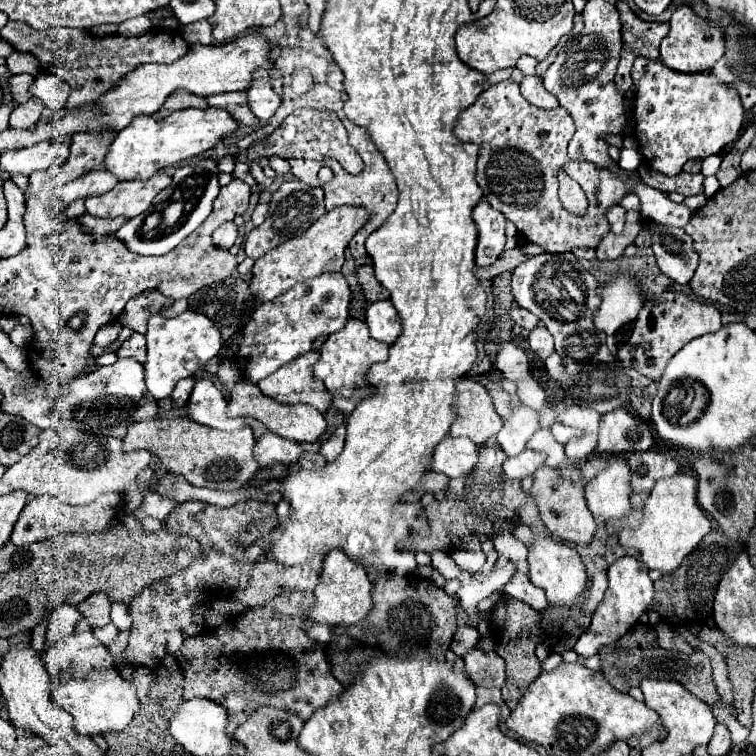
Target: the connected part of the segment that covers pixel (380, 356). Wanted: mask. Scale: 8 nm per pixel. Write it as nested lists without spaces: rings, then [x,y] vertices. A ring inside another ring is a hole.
[[[348,319],[344,329],[332,333],[324,341],[324,345],[320,349],[320,359],[314,365],[314,377],[326,385],[328,393],[332,395],[332,405],[348,415],[354,411],[354,407],[362,399],[370,397],[370,393],[372,393],[372,389],[364,377],[368,365],[372,365],[376,361],[386,361],[386,359],[388,359],[388,345],[372,339],[368,335],[364,321]]]

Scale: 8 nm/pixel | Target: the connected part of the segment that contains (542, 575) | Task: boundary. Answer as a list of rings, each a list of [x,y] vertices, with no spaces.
[[[536,537],[534,543],[530,545],[530,553],[528,553],[528,565],[530,565],[530,581],[546,591],[548,603],[550,605],[564,605],[570,607],[574,603],[574,599],[586,589],[586,567],[580,561],[580,555],[576,553],[576,549],[558,543],[550,537]]]

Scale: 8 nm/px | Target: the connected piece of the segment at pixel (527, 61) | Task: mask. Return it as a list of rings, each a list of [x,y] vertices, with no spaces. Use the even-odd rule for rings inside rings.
[[[522,55],[520,59],[518,59],[518,63],[516,63],[516,67],[524,73],[524,75],[534,75],[534,71],[536,71],[536,59],[534,57],[530,57],[530,55]]]

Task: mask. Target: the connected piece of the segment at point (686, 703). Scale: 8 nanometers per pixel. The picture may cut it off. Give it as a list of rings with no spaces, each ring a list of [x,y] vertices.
[[[644,679],[640,683],[640,689],[646,697],[646,705],[650,705],[650,709],[654,709],[660,715],[662,725],[668,731],[668,737],[664,741],[710,741],[712,739],[716,721],[712,717],[710,707],[704,701],[700,701],[696,695],[692,695],[684,685],[676,681]]]

